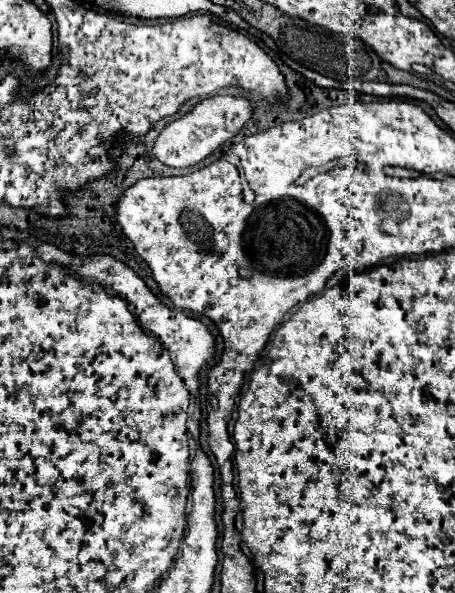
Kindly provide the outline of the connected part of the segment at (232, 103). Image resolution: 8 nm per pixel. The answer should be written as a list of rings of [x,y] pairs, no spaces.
[[[216,95],[210,99],[204,99],[196,103],[186,115],[180,119],[168,123],[158,139],[154,141],[154,157],[160,159],[168,167],[190,167],[206,159],[210,153],[214,153],[220,145],[224,145],[228,139],[240,133],[244,123],[252,117],[252,103],[244,97],[232,97],[232,95]]]

